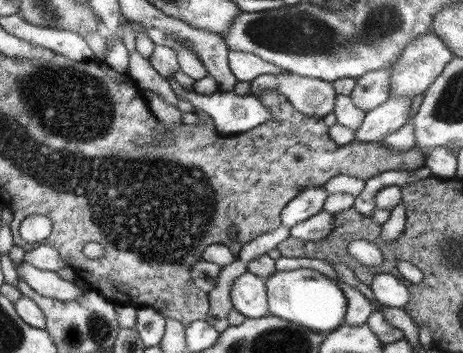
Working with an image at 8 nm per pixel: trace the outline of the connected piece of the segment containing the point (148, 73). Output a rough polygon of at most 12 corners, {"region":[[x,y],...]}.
{"region":[[136,51],[126,74],[140,90],[156,92],[176,107],[169,81]]}

